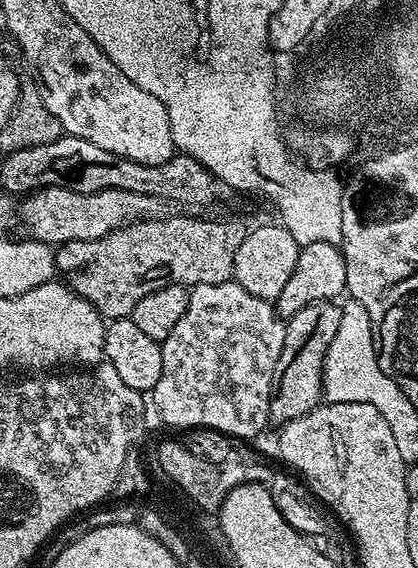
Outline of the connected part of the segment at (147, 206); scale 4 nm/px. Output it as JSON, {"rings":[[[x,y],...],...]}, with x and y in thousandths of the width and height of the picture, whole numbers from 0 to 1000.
{"rings":[[[98,331],[77,335],[53,350],[45,363],[45,391],[55,396],[53,410],[81,426],[110,426],[124,437],[139,437],[153,426],[175,423],[232,423],[242,415],[275,407],[280,400],[313,391],[342,389],[344,384],[388,384],[402,375],[402,361],[380,347],[347,345],[344,340],[304,338],[297,333],[251,333],[242,338],[175,338],[165,331]]]}

